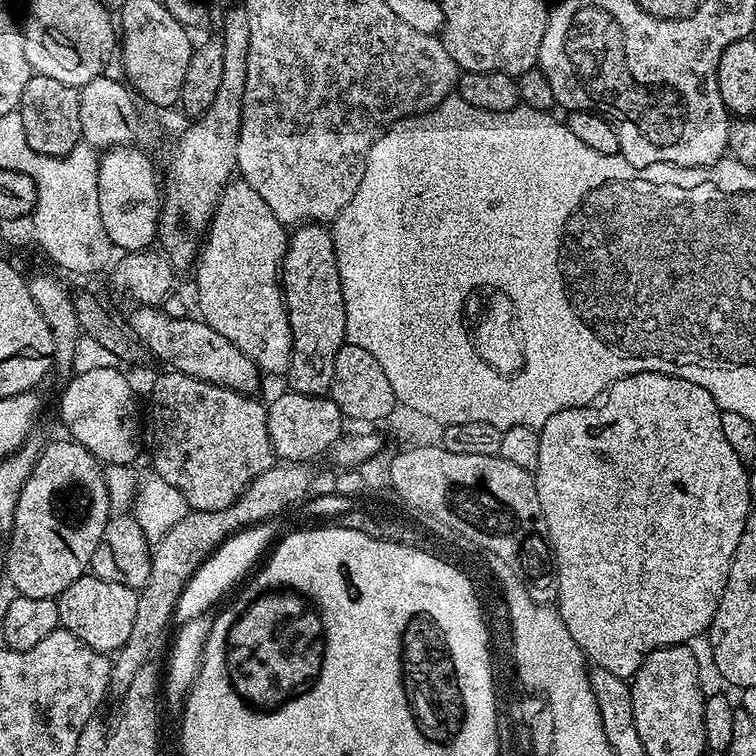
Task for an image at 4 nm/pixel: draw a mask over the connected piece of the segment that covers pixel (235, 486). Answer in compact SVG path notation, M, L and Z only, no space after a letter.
M164 370L153 382L148 412L146 408L146 428L152 431L152 464L156 467L153 469L155 475L170 482L170 486L182 494L191 511L229 508L254 478L272 468L274 453L268 433L268 409L252 399L256 398L171 370Z

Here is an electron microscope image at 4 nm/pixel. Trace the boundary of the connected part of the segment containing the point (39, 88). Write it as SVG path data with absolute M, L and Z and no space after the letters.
M34 74L23 90L18 111L26 130L26 142L36 153L52 157L66 156L83 139L79 89L56 78Z

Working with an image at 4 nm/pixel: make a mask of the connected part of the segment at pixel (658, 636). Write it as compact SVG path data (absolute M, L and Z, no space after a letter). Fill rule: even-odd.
M639 372L615 380L599 402L586 404L583 408L558 410L558 414L551 416L538 429L538 466L534 475L538 502L544 511L550 552L554 557L555 576L557 572L556 580L554 576L555 603L566 630L570 630L570 638L578 642L585 657L595 667L610 670L610 674L631 678L642 666L644 657L654 650L669 648L675 644L687 644L696 636L705 635L712 625L718 602L722 598L722 590L726 586L734 550L738 550L738 542L753 507L750 502L748 468L745 461L740 460L738 454L734 454L730 442L726 442L726 434L722 434L721 411L712 395L686 378L661 372Z

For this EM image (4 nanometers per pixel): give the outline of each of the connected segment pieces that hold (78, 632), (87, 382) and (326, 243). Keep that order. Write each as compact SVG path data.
M85 574L56 600L60 623L66 631L74 634L86 646L95 652L115 654L130 638L130 629L134 627L134 614L138 611L139 591L118 582L106 582L102 578Z
M99 367L73 375L58 400L58 412L69 437L106 466L133 465L140 452L142 412L133 386L118 368Z
M309 222L299 225L289 235L288 249L284 251L284 258L278 269L278 283L284 294L284 305L292 331L292 357L286 373L287 387L307 396L328 396L334 382L334 358L338 358L338 350L346 342L346 310L332 233L325 225Z

